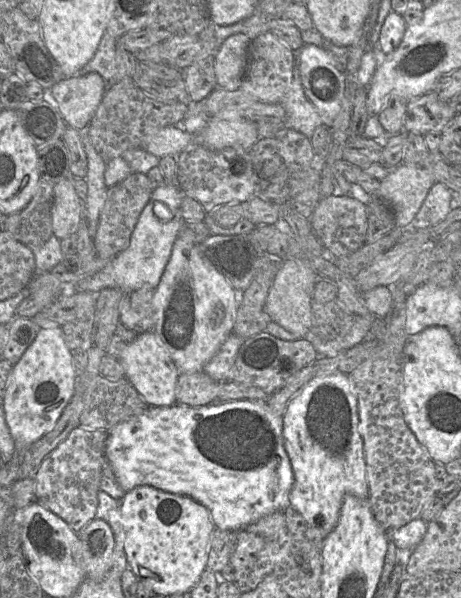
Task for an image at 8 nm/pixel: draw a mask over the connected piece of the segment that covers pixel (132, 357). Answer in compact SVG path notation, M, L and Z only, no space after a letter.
M154 332L138 334L121 355L125 378L149 406L169 407L176 403L176 386L180 375L171 356Z

